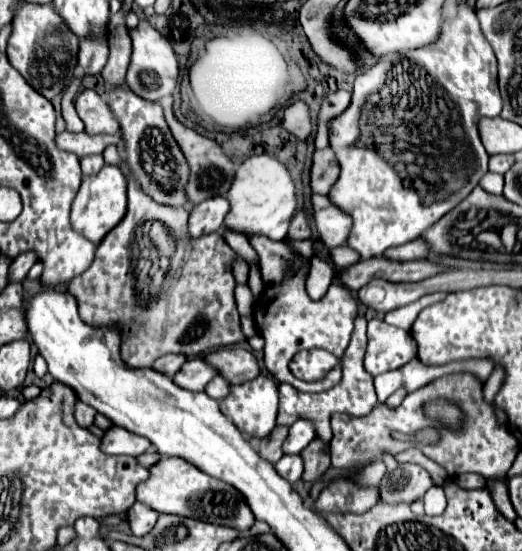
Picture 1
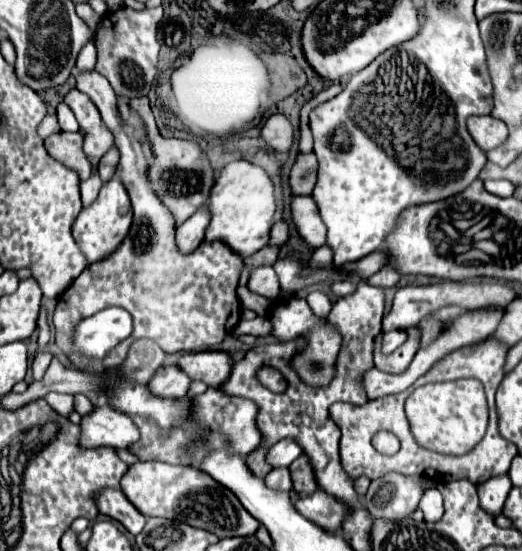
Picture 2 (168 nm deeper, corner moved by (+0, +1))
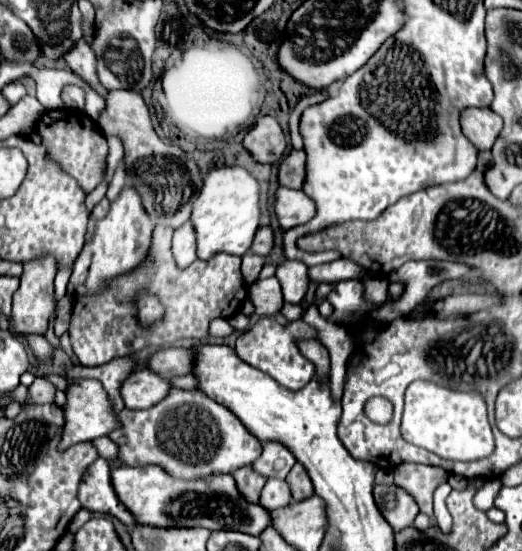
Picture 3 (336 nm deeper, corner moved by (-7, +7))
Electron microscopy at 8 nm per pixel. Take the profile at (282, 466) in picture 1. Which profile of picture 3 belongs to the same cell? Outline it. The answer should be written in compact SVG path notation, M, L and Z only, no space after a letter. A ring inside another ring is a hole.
M267 480L261 490L259 504L263 504L265 510L275 510L275 508L283 508L287 502L291 502L291 492L287 488L287 482L285 480Z

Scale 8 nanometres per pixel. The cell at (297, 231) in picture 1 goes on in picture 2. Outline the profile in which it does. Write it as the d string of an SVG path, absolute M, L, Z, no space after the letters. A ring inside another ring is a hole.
M278 220L274 226L272 226L272 242L270 244L284 244L288 240L288 224L284 220Z

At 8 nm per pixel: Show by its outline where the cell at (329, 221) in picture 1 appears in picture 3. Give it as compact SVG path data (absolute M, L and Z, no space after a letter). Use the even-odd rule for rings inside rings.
M277 188L275 192L275 216L283 230L295 224L305 224L315 214L313 200L303 190Z

